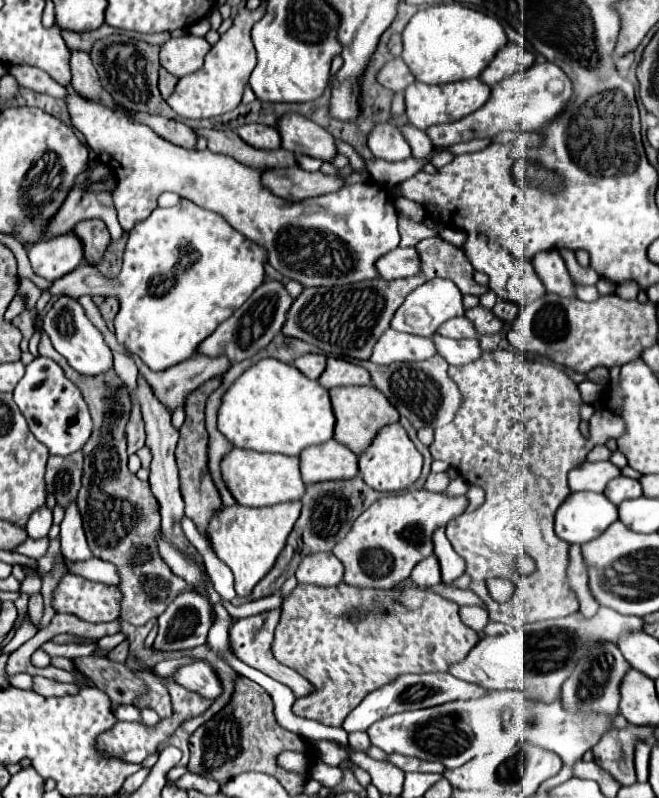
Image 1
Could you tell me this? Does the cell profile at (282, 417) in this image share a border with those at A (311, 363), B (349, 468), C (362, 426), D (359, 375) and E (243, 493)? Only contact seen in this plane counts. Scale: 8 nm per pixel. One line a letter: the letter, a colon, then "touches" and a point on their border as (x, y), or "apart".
A: touches (303, 373)
B: touches (314, 444)
C: touches (333, 414)
D: touches (322, 385)
E: touches (266, 451)

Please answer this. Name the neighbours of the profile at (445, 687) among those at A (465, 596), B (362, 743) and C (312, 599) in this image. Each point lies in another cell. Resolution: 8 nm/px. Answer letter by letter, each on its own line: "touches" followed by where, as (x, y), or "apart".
A: apart
B: touches (357, 730)
C: touches (388, 683)

